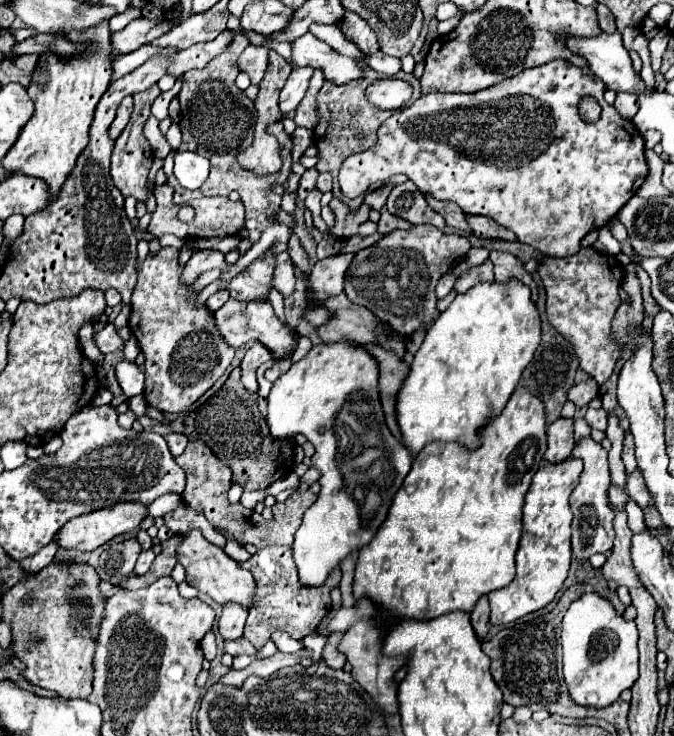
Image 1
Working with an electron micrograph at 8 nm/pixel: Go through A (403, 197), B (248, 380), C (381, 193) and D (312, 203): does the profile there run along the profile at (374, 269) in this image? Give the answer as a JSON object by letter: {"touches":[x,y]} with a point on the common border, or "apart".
{"A":{"touches":[430,226]},"B":"apart","C":"apart","D":"apart"}

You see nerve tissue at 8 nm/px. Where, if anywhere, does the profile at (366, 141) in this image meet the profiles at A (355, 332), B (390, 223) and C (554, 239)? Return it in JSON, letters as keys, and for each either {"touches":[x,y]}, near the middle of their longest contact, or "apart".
{"A":"apart","B":"apart","C":{"touches":[364,149]}}

